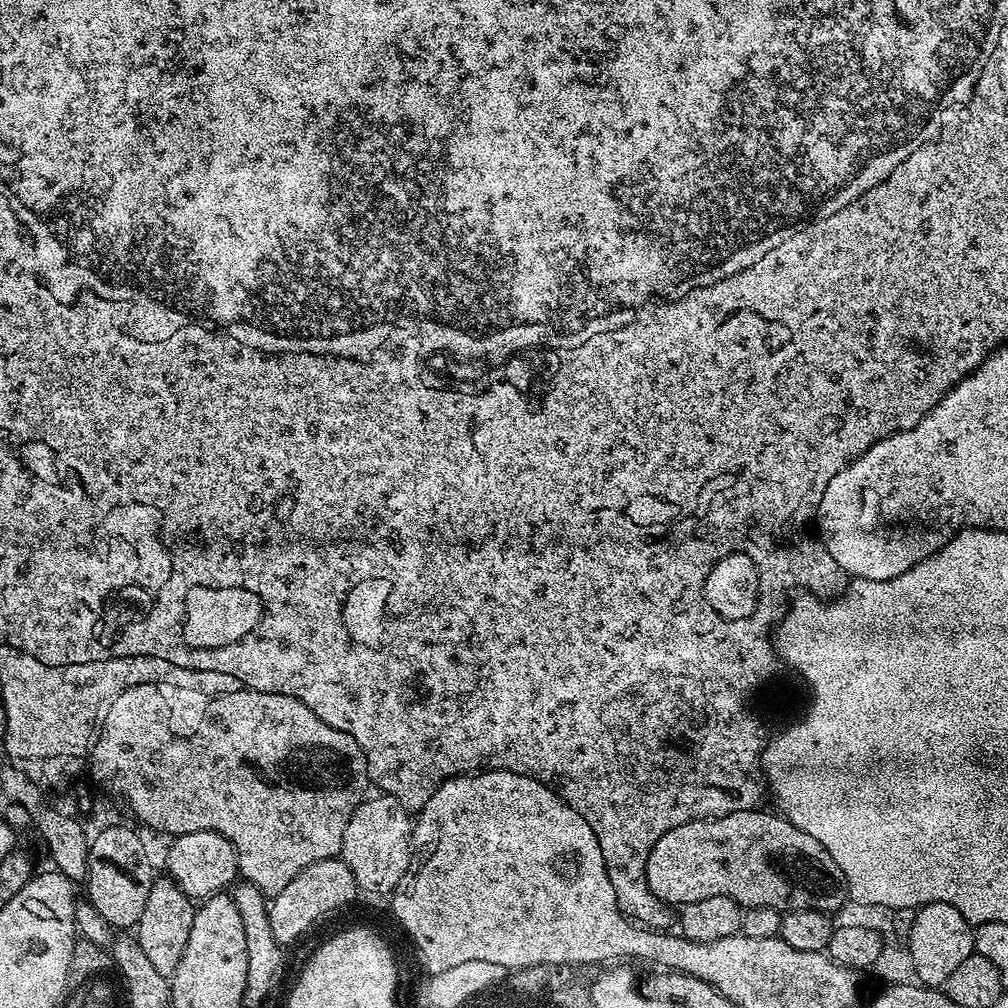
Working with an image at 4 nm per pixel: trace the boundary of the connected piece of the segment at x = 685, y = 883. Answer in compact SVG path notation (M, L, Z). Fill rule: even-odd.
M751 808L741 812L731 812L713 820L691 820L682 826L674 826L666 834L662 834L662 838L658 838L658 842L654 842L654 850L650 850L650 858L646 862L646 882L650 886L650 890L669 906L683 906L690 902L702 902L702 898L725 896L740 905L741 909L770 906L781 914L794 910L818 910L836 914L836 911L848 900L846 878L842 874L842 870L838 870L838 862L834 862L834 858L830 858L830 854L824 849L822 842L818 842L818 838L810 838L810 834L806 834L806 830L798 830L798 826L794 826L775 811L772 811L773 813L764 811Z

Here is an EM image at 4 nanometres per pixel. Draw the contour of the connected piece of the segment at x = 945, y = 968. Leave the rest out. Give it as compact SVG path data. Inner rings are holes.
M934 902L933 904L925 904L919 909L914 918L913 929L910 930L909 940L906 945L906 953L912 959L912 968L916 971L915 979L924 986L943 986L946 978L950 978L950 974L954 974L954 970L958 970L958 966L962 966L962 962L966 962L966 958L970 958L974 954L974 928L969 924L966 918L962 918L962 914L958 914L958 910L954 910L954 906L950 906L946 902Z

